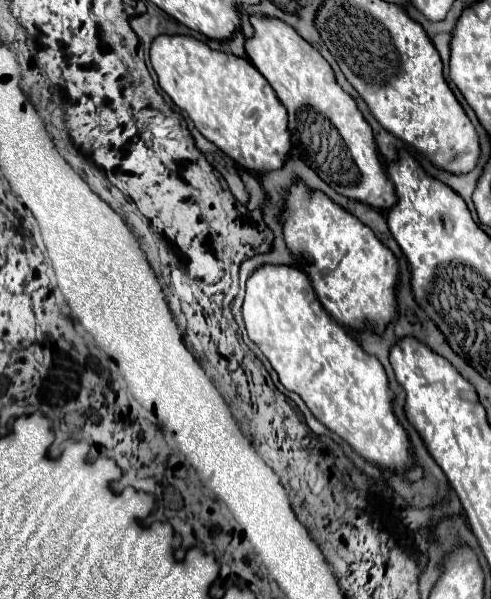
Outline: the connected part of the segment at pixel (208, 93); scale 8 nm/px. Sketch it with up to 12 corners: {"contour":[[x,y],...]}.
{"contour":[[158,36],[160,88],[248,172],[282,166],[288,116],[250,60]]}

